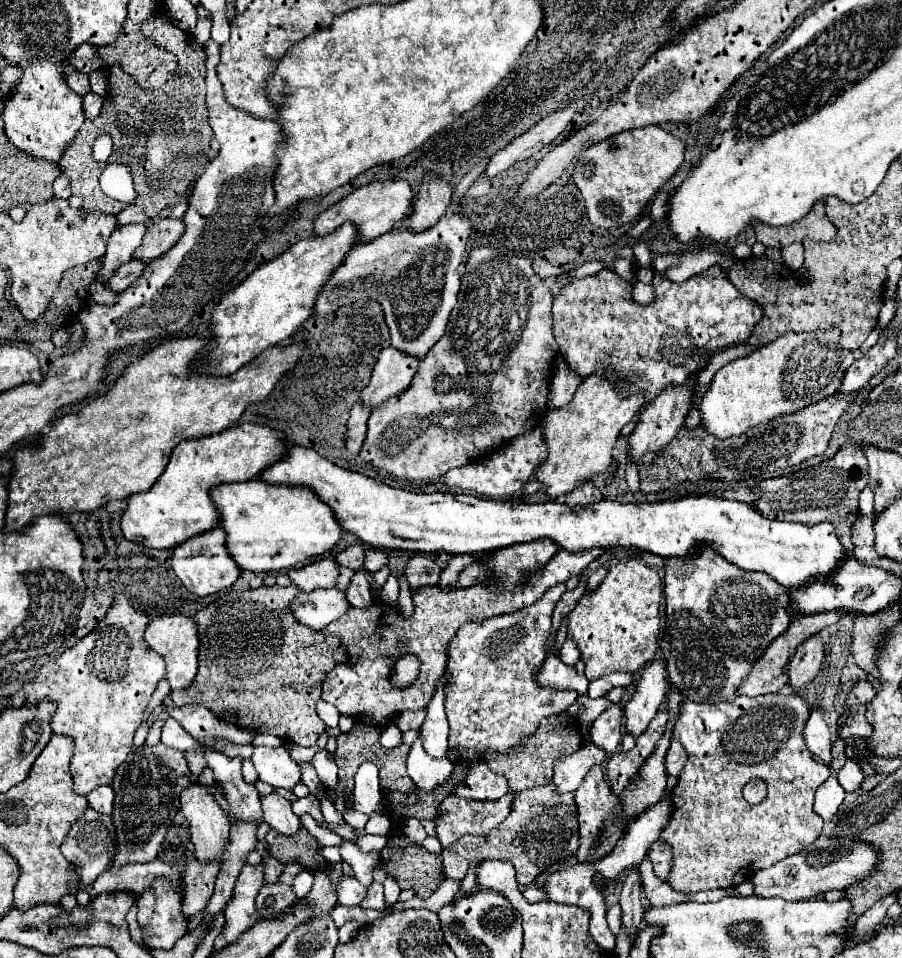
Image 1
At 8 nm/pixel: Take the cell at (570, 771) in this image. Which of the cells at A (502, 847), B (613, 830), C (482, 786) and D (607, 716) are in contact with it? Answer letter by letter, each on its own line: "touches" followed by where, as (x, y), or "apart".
A: touches (559, 790)
B: touches (585, 776)
C: apart
D: touches (600, 747)

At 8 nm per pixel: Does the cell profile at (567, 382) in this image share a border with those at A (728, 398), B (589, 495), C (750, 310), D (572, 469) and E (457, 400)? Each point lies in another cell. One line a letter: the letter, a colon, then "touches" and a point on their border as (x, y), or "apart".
A: apart
B: apart
C: touches (573, 370)
D: touches (569, 400)
E: touches (549, 385)

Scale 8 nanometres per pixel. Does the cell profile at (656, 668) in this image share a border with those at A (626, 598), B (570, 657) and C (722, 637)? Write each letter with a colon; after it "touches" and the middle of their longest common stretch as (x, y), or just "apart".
A: touches (644, 665)
B: apart
C: touches (667, 673)

